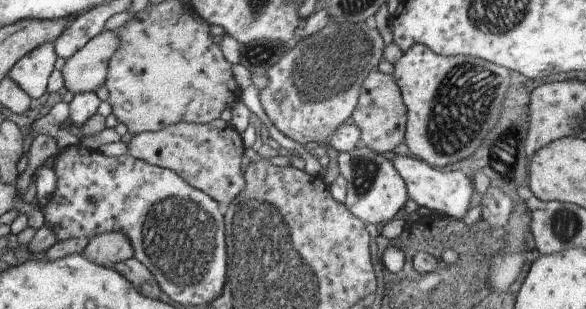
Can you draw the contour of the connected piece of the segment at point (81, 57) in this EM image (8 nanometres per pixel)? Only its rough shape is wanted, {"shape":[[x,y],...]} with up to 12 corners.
{"shape":[[105,29],[64,62],[65,89],[97,91],[117,47],[116,30]]}

